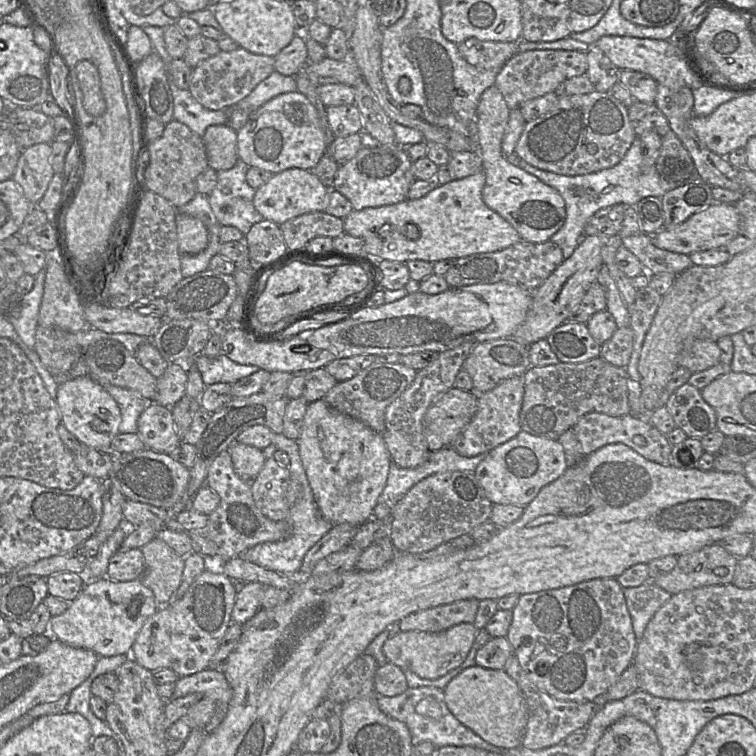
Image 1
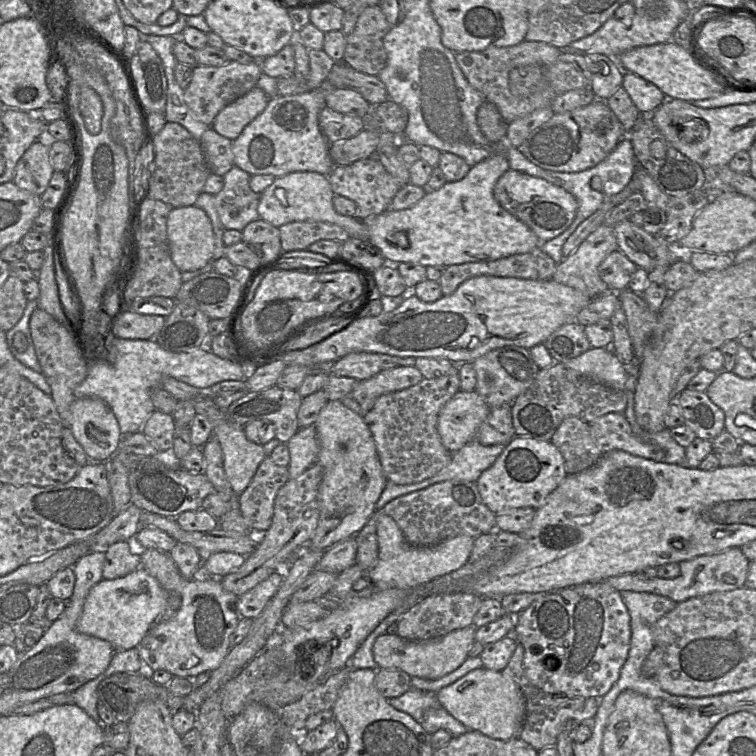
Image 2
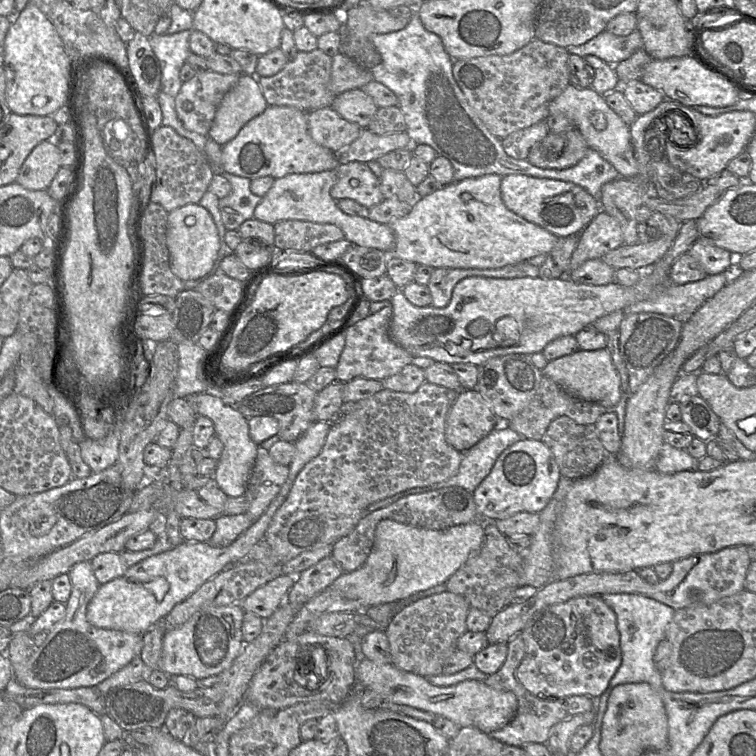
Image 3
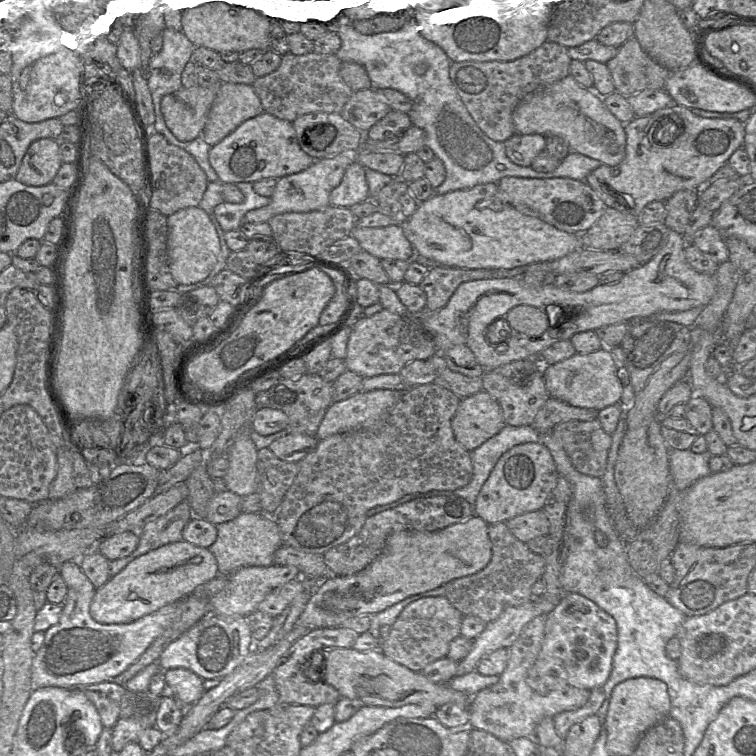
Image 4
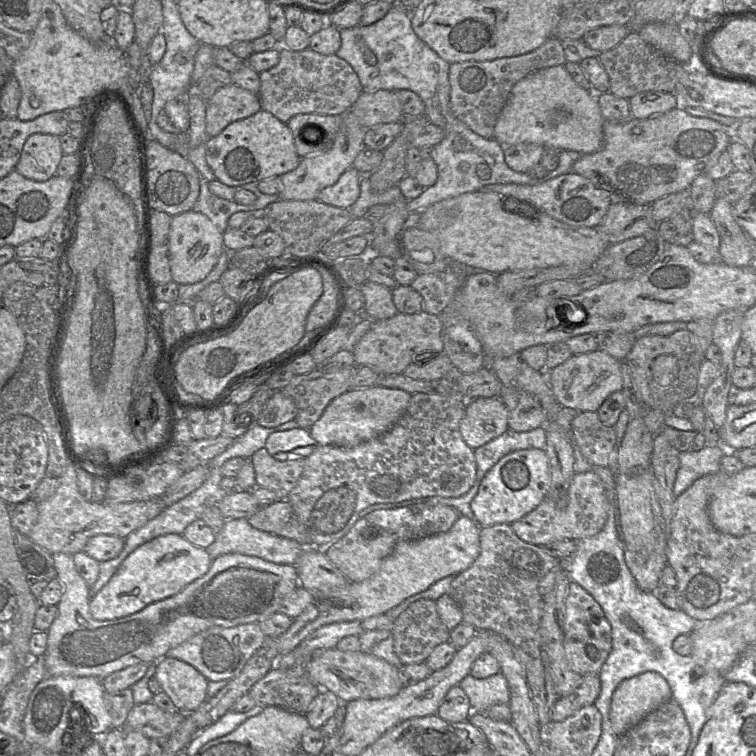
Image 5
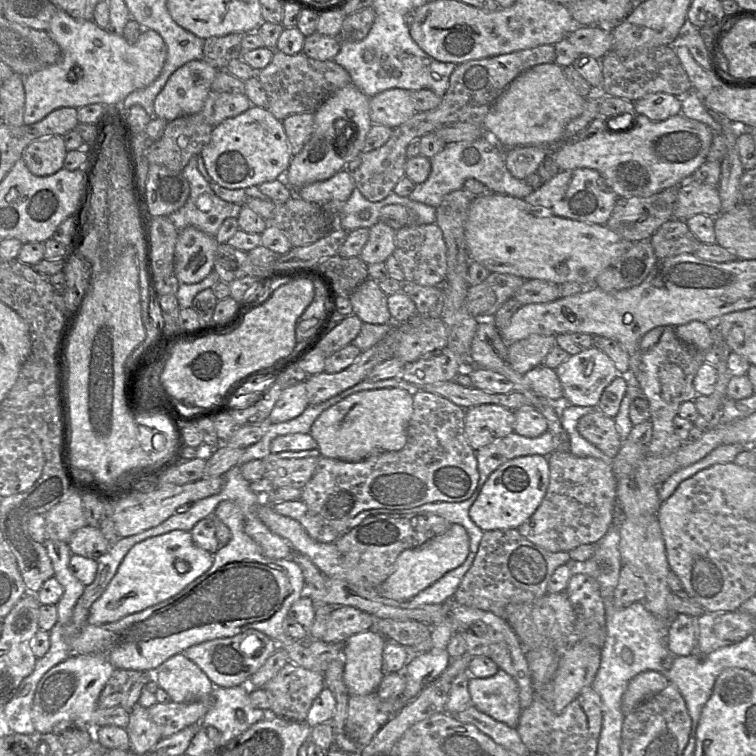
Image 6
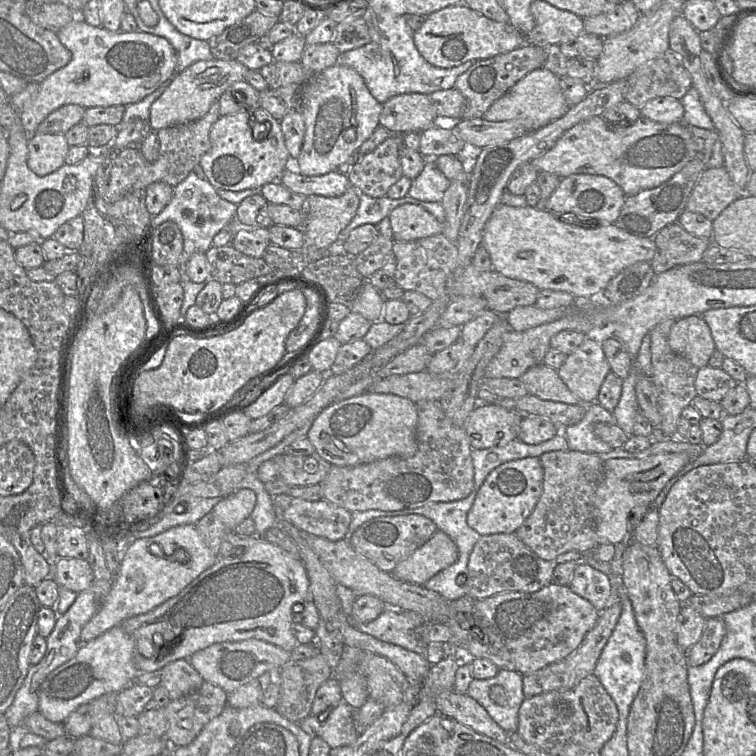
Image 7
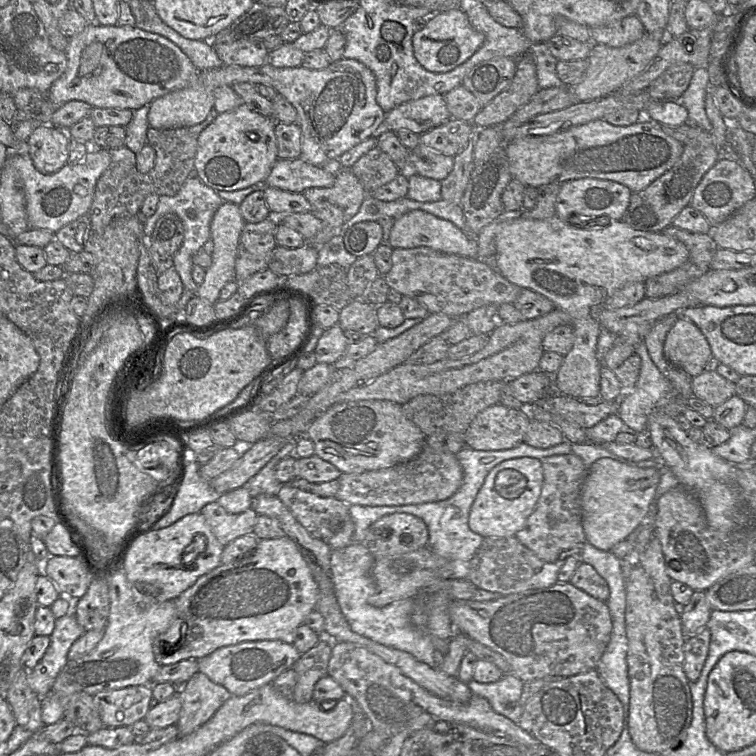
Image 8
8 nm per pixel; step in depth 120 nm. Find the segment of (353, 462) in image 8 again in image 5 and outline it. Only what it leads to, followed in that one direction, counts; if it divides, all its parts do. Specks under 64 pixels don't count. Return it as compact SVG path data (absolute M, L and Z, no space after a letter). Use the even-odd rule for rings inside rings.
M380 385L348 390L328 404L309 432L318 446L353 448L387 432L404 414L410 399L411 394L404 390Z

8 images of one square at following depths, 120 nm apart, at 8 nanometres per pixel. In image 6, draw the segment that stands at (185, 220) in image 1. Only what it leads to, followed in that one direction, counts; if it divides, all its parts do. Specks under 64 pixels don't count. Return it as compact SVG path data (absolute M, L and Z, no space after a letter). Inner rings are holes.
M195 227L178 231L174 254L174 275L180 283L202 281L214 268L219 243L214 236Z

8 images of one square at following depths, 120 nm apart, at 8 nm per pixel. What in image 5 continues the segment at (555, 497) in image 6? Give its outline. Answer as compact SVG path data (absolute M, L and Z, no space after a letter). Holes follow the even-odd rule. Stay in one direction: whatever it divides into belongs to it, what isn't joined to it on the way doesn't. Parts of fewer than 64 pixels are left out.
M593 471L575 473L569 485L569 501L564 509L556 507L548 497L531 512L511 524L515 534L523 541L546 546L562 540L580 541L598 534L606 524L609 502L601 479Z

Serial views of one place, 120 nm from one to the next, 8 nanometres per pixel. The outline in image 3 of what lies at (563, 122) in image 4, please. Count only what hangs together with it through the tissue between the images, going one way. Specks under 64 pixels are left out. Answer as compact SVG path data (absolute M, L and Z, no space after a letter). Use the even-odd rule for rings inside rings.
M569 84L549 103L549 115L565 115L579 130L589 149L597 151L613 165L620 177L633 177L638 173L638 167L631 145L629 126L607 105L604 96L591 87L577 88Z

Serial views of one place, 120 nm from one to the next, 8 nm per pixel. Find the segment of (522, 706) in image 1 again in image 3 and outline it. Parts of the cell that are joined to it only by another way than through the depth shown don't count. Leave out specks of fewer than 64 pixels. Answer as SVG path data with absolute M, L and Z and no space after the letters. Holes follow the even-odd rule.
M367 658L357 662L355 675L357 685L379 693L390 703L428 711L453 721L460 728L472 726L486 734L507 725L518 709L518 700L514 693L493 689L480 680L466 680L451 686L435 686L428 678L401 670L393 663L378 664Z

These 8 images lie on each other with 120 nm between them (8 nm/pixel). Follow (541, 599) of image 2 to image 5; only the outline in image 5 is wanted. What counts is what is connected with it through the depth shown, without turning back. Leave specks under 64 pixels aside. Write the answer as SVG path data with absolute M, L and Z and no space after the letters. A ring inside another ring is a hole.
M571 581L565 602L564 650L571 669L581 676L599 674L612 649L611 625L598 602L579 584Z

